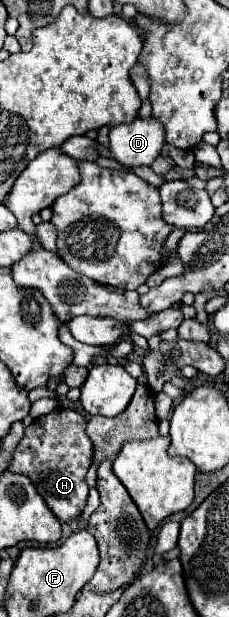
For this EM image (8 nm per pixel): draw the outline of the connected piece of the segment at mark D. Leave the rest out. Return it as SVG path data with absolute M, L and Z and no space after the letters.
M135 117L131 123L121 123L121 125L111 127L109 141L111 141L111 155L121 165L125 167L151 165L165 145L165 127L155 117L147 117L147 119Z

